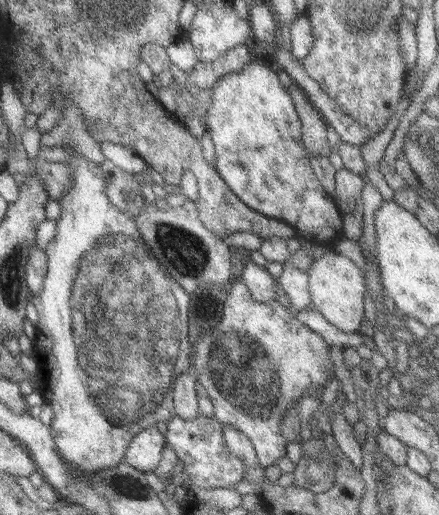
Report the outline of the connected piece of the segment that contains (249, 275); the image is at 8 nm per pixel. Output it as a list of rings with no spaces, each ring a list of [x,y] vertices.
[[[248,260],[242,268],[240,280],[255,301],[268,302],[275,300],[274,281],[276,279],[266,271],[264,266],[255,265]]]

